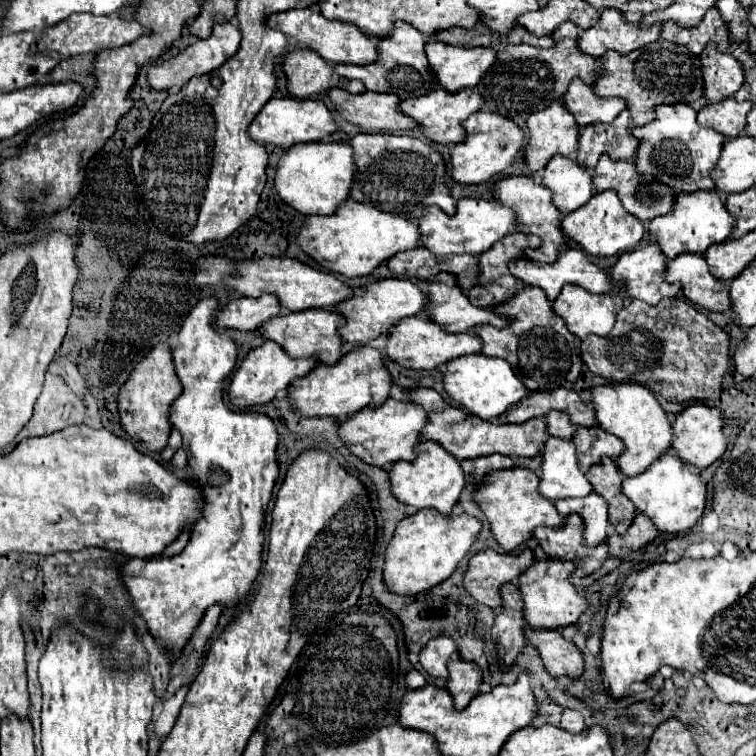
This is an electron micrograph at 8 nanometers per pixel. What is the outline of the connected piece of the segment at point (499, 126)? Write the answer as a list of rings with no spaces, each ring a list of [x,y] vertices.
[[[479,111],[479,115],[471,115],[465,121],[465,129],[469,131],[465,143],[459,143],[451,149],[451,163],[453,163],[451,177],[459,183],[479,185],[479,183],[491,181],[497,173],[503,173],[507,167],[513,165],[515,157],[525,145],[523,129],[511,119],[497,113]]]

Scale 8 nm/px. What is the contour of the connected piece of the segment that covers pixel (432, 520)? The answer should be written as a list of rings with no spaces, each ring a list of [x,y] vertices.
[[[421,509],[405,517],[385,553],[385,585],[397,595],[423,593],[453,575],[461,559],[469,553],[471,545],[481,533],[481,521],[467,513],[441,515],[437,509]]]

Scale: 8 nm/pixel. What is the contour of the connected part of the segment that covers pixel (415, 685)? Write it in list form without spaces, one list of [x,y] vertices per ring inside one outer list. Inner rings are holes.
[[[411,669],[411,671],[407,673],[405,681],[407,681],[407,687],[409,687],[409,689],[421,689],[421,687],[425,687],[425,685],[427,685],[425,677],[423,677],[417,669]]]

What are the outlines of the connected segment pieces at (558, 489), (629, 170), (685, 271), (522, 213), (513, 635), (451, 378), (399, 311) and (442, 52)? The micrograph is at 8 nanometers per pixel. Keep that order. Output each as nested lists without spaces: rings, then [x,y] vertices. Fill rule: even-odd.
[[[551,437],[545,443],[543,451],[543,471],[541,479],[541,495],[551,501],[565,497],[587,497],[593,487],[585,479],[585,473],[577,461],[577,449],[573,441]]]
[[[607,153],[601,155],[595,173],[593,173],[593,185],[597,191],[607,191],[607,189],[615,189],[623,207],[637,215],[643,223],[649,223],[651,219],[659,217],[659,215],[667,215],[673,209],[673,203],[677,199],[677,189],[663,185],[659,181],[653,179],[653,175],[641,175],[635,167],[635,161],[613,161]]]
[[[681,255],[667,261],[667,279],[669,283],[679,281],[693,305],[719,313],[731,311],[729,285],[709,273],[703,255]]]
[[[507,177],[499,183],[495,183],[493,187],[493,197],[501,199],[503,203],[509,203],[513,207],[517,207],[517,231],[523,233],[531,233],[543,239],[543,245],[539,249],[529,249],[525,251],[525,255],[531,261],[539,261],[539,263],[555,263],[559,253],[565,249],[567,245],[567,237],[563,235],[561,229],[561,211],[557,211],[553,199],[551,199],[551,191],[547,187],[543,187],[541,183],[535,183],[533,177]]]
[[[505,583],[501,587],[503,607],[497,611],[497,623],[493,625],[493,637],[499,645],[499,655],[503,661],[503,669],[509,669],[521,649],[527,645],[525,639],[525,615],[523,615],[523,597],[517,583]]]
[[[465,355],[449,361],[445,369],[441,367],[443,381],[447,393],[461,403],[469,413],[479,415],[481,419],[495,419],[503,415],[511,405],[525,399],[529,389],[521,383],[521,379],[513,373],[505,359],[485,357],[485,355]]]
[[[381,279],[369,283],[367,287],[363,287],[361,293],[353,295],[353,299],[345,299],[345,303],[337,305],[337,311],[341,311],[347,319],[345,327],[341,327],[341,337],[349,343],[361,343],[361,345],[369,343],[371,339],[389,337],[391,329],[401,319],[423,313],[427,305],[429,305],[429,295],[409,279]]]
[[[429,41],[425,51],[439,83],[449,91],[475,87],[497,59],[497,51],[493,47],[467,49]]]

